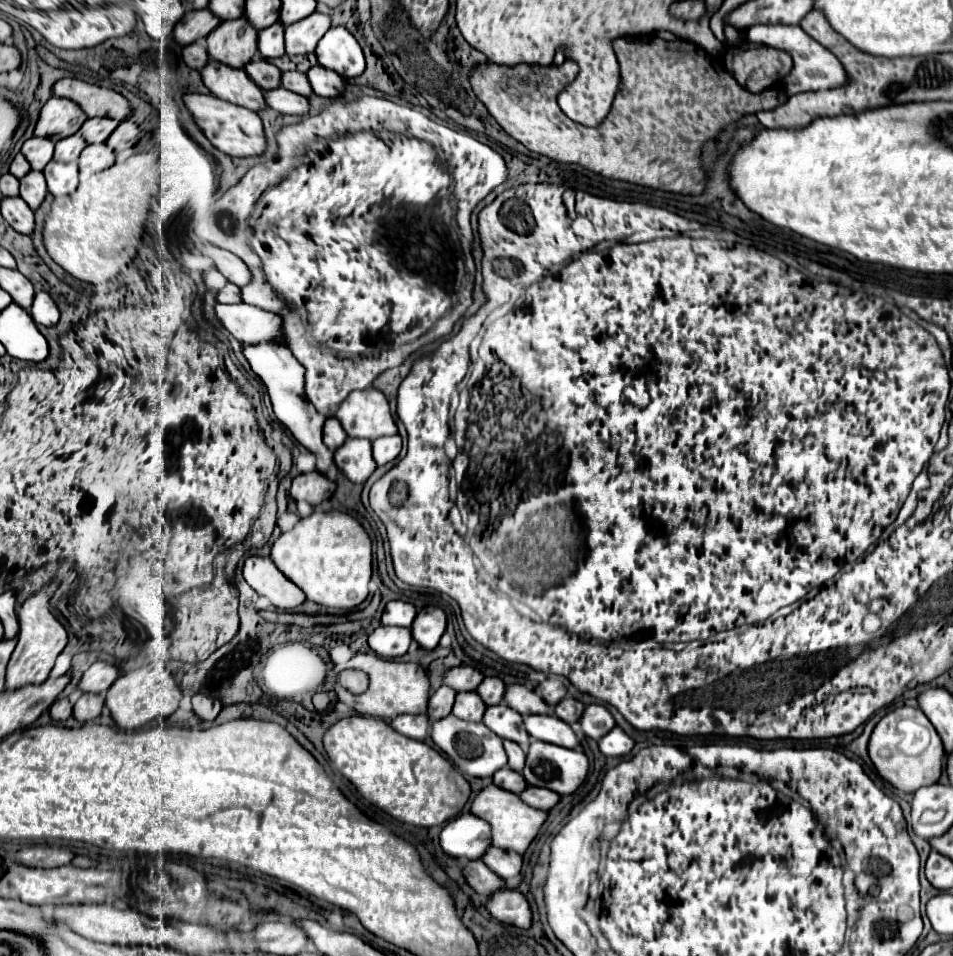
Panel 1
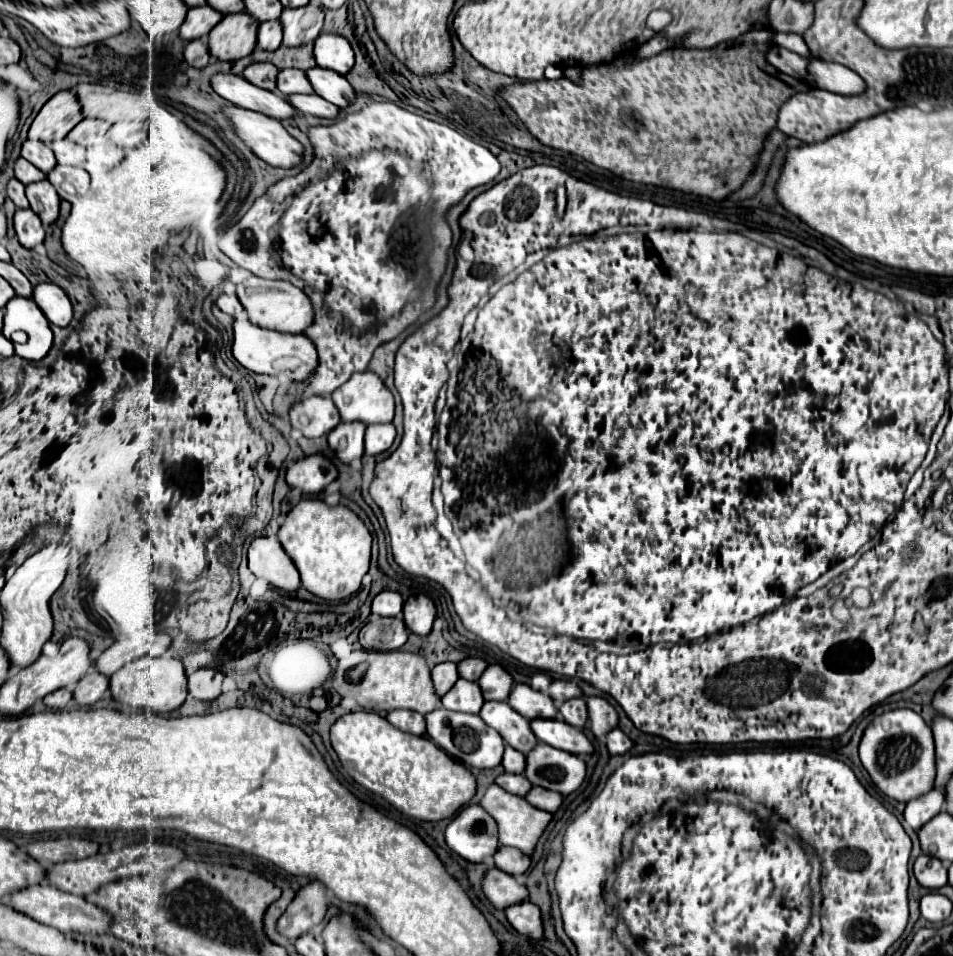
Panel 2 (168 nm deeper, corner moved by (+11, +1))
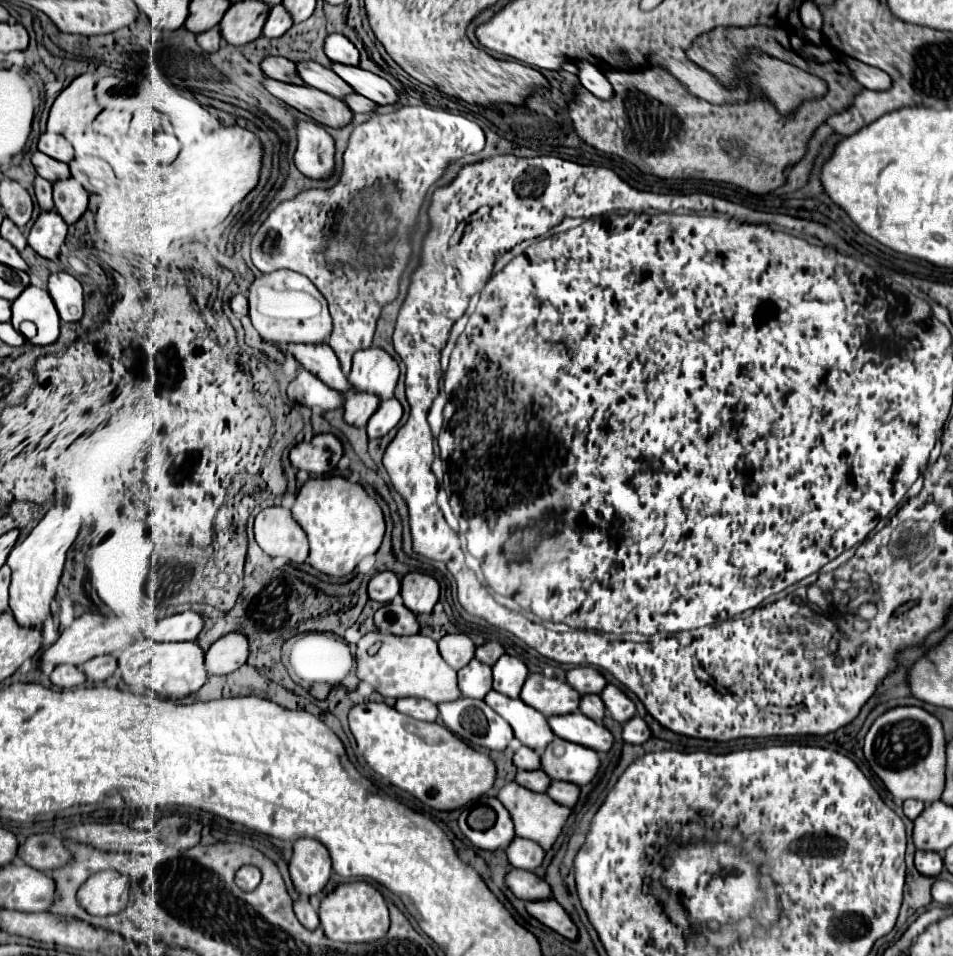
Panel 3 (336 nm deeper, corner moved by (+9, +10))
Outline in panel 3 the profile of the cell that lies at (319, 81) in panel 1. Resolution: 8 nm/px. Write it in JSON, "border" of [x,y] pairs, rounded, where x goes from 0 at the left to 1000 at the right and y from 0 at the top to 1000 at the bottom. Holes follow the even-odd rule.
{"border":[[[352,66],[349,74],[360,81],[362,85],[366,85],[366,89],[370,89],[370,93],[381,99],[387,101],[389,106],[398,108],[398,110],[412,110],[419,106],[419,95],[402,81],[383,74],[379,70],[370,70],[370,68],[358,68]]]}

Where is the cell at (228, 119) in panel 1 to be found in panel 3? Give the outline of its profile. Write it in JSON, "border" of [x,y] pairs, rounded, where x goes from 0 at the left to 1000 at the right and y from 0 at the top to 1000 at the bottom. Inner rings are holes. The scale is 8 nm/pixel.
{"border":[[[333,129],[312,131],[314,154],[310,160],[312,177],[324,187],[345,187],[352,177],[352,147]]]}

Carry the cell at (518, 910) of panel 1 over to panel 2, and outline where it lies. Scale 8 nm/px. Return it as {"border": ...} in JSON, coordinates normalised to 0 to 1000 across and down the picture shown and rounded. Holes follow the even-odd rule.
{"border":[[[545,944],[534,950],[530,950],[530,958],[534,967],[545,975],[555,981],[570,981],[570,967],[568,967],[568,954],[561,946],[557,944]]]}

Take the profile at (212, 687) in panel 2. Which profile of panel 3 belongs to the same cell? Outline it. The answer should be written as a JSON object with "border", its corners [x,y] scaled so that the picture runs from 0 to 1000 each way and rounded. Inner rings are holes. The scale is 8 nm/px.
{"border":[[[253,660],[234,664],[215,683],[215,700],[219,706],[240,706],[251,700],[261,685],[261,668]]]}

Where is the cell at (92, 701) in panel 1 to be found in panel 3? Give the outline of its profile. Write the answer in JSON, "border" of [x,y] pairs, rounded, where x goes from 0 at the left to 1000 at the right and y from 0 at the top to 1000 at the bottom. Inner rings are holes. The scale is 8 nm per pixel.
{"border":[[[104,685],[87,696],[87,702],[95,712],[110,712],[121,704],[121,700],[123,700],[123,691],[119,685]]]}

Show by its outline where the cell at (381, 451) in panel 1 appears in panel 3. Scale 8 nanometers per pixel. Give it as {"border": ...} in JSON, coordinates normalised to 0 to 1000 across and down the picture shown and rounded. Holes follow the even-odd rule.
{"border":[[[417,417],[402,419],[398,424],[398,428],[391,432],[391,436],[387,438],[387,442],[385,442],[387,459],[396,459],[396,457],[406,455],[419,442],[421,434],[423,434],[423,426]]]}

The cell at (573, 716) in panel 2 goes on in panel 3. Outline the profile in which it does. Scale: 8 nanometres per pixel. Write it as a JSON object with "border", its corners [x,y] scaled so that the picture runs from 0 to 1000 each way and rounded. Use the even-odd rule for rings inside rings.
{"border":[[[612,727],[610,731],[610,746],[620,750],[622,754],[626,756],[633,756],[633,750],[635,750],[635,735],[629,727]]]}

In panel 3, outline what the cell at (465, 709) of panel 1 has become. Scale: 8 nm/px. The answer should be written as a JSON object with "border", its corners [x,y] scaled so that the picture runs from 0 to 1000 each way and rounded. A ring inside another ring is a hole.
{"border":[[[494,689],[482,702],[482,721],[488,729],[507,731],[515,723],[515,698],[501,689]]]}

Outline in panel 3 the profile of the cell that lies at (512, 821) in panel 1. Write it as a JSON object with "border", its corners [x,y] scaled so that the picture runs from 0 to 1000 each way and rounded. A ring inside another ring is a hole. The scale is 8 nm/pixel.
{"border":[[[534,819],[530,821],[522,836],[530,842],[530,846],[536,850],[538,855],[538,861],[540,861],[540,871],[542,876],[551,876],[551,878],[557,878],[561,882],[566,882],[572,890],[576,890],[580,886],[580,882],[584,880],[584,876],[589,873],[591,865],[593,865],[593,859],[597,857],[599,853],[599,846],[593,844],[593,842],[587,842],[582,840],[576,832],[570,832],[570,829],[561,829],[561,827],[555,827],[542,819]]]}

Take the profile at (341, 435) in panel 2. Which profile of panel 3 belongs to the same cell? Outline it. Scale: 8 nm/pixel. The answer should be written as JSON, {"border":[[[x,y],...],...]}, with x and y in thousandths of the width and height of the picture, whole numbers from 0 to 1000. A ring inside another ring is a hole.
{"border":[[[368,411],[362,417],[362,440],[373,445],[373,447],[381,447],[385,445],[387,436],[396,430],[400,417],[391,411]]]}

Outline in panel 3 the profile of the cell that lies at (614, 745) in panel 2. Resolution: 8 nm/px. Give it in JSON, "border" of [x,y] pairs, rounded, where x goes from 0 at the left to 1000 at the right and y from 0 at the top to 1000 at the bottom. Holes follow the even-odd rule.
{"border":[[[668,748],[654,758],[654,773],[656,773],[658,777],[673,779],[673,777],[677,777],[681,771],[683,771],[681,758],[679,758],[673,750],[668,750]]]}

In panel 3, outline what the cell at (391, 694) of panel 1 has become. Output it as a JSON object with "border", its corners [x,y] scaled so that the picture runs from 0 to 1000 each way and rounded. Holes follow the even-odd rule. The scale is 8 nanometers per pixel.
{"border":[[[389,660],[375,673],[375,706],[379,712],[389,714],[402,729],[440,729],[452,735],[477,733],[484,729],[480,717],[480,702],[467,694],[459,679],[459,671],[446,664],[419,666],[412,662]],[[398,673],[398,681],[387,685],[387,677]]]}

